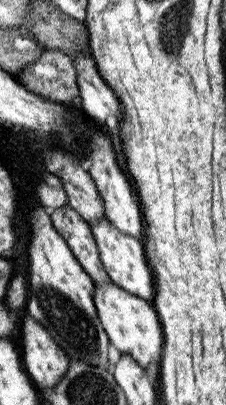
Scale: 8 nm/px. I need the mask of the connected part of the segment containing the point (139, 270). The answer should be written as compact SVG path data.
M107 218L91 220L88 224L92 239L96 241L99 259L111 282L127 293L152 304L155 299L155 276L148 266L142 242L119 231Z

